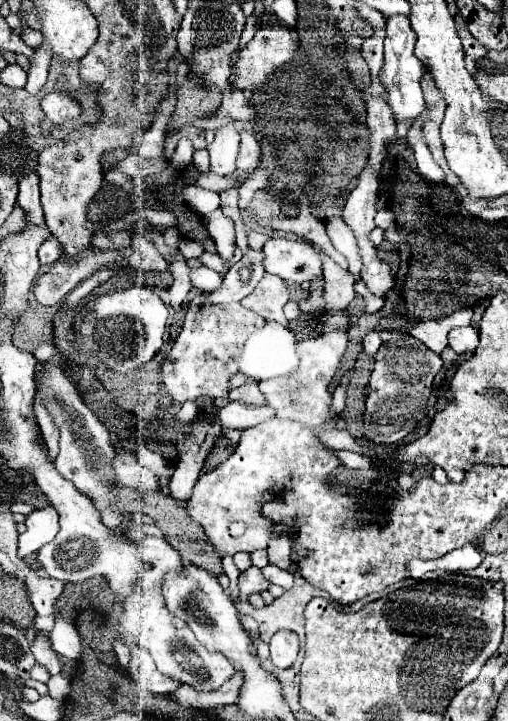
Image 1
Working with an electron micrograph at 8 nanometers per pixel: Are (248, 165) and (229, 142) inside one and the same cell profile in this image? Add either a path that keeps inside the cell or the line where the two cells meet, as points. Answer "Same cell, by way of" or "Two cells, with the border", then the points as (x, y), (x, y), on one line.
Two cells, with the border (237, 173), (236, 160), (238, 157), (240, 147), (238, 127)

